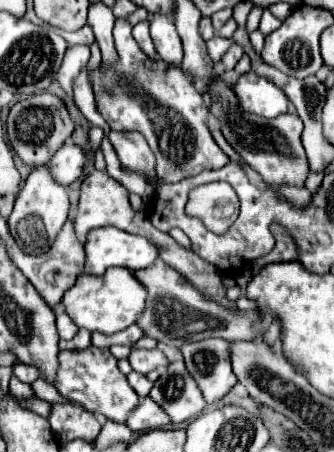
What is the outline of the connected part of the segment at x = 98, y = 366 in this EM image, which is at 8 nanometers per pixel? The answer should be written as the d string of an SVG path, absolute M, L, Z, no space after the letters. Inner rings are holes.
M88 346L84 350L62 350L58 354L58 372L54 380L54 388L74 404L80 404L86 412L102 414L112 422L126 422L128 414L140 402L138 394L130 388L126 376L118 370L116 358L110 350Z

